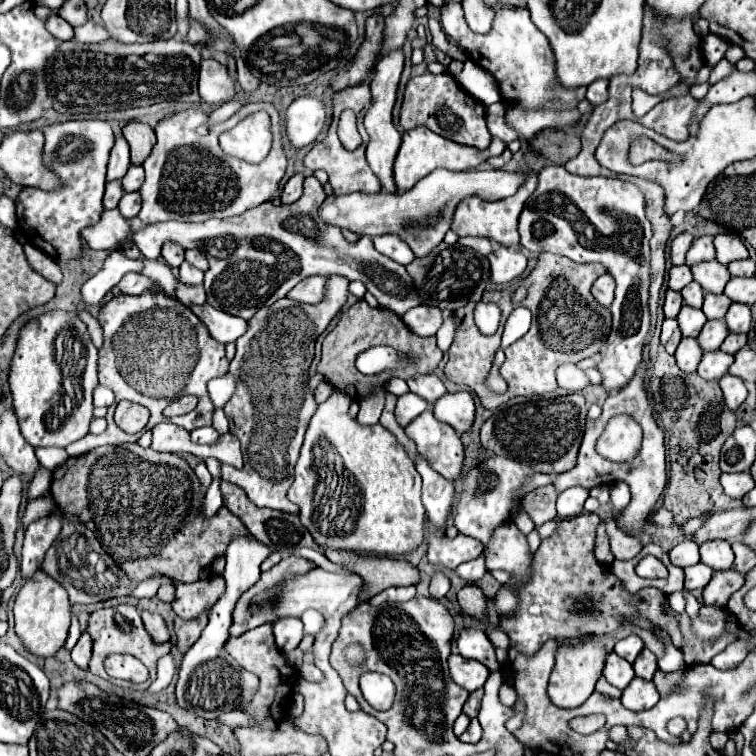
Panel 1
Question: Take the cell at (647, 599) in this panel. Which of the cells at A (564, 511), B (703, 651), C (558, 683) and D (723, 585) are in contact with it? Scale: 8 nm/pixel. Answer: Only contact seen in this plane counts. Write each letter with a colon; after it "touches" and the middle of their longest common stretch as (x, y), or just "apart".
A: touches (571, 516)
B: touches (677, 624)
C: touches (579, 639)
D: apart

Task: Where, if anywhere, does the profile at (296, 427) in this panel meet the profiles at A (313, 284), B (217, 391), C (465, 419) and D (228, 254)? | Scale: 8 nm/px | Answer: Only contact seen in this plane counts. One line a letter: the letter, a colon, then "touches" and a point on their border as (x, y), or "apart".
A: touches (310, 303)
B: touches (235, 388)
C: apart
D: touches (266, 305)

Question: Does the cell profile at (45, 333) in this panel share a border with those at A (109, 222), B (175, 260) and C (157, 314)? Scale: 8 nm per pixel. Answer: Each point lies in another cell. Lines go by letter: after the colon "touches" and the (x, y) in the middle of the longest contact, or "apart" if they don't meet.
A: apart
B: apart
C: touches (97, 367)

